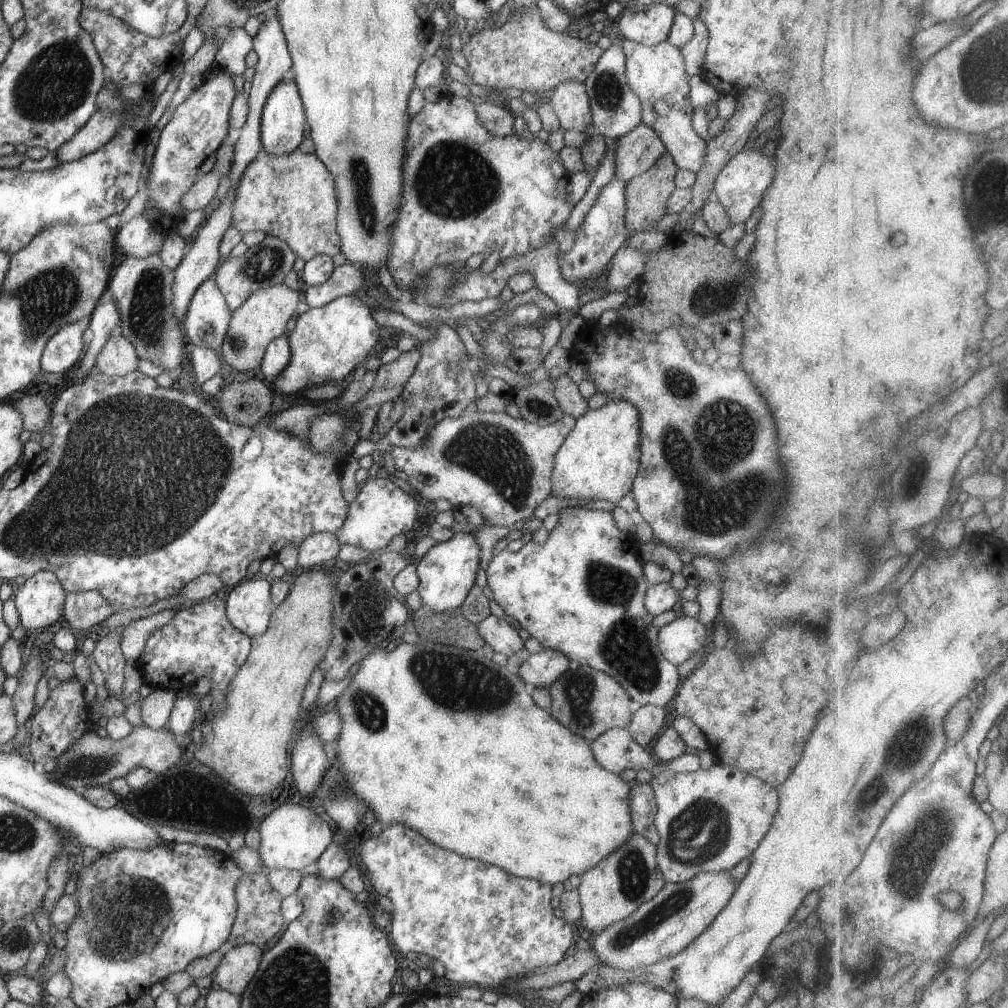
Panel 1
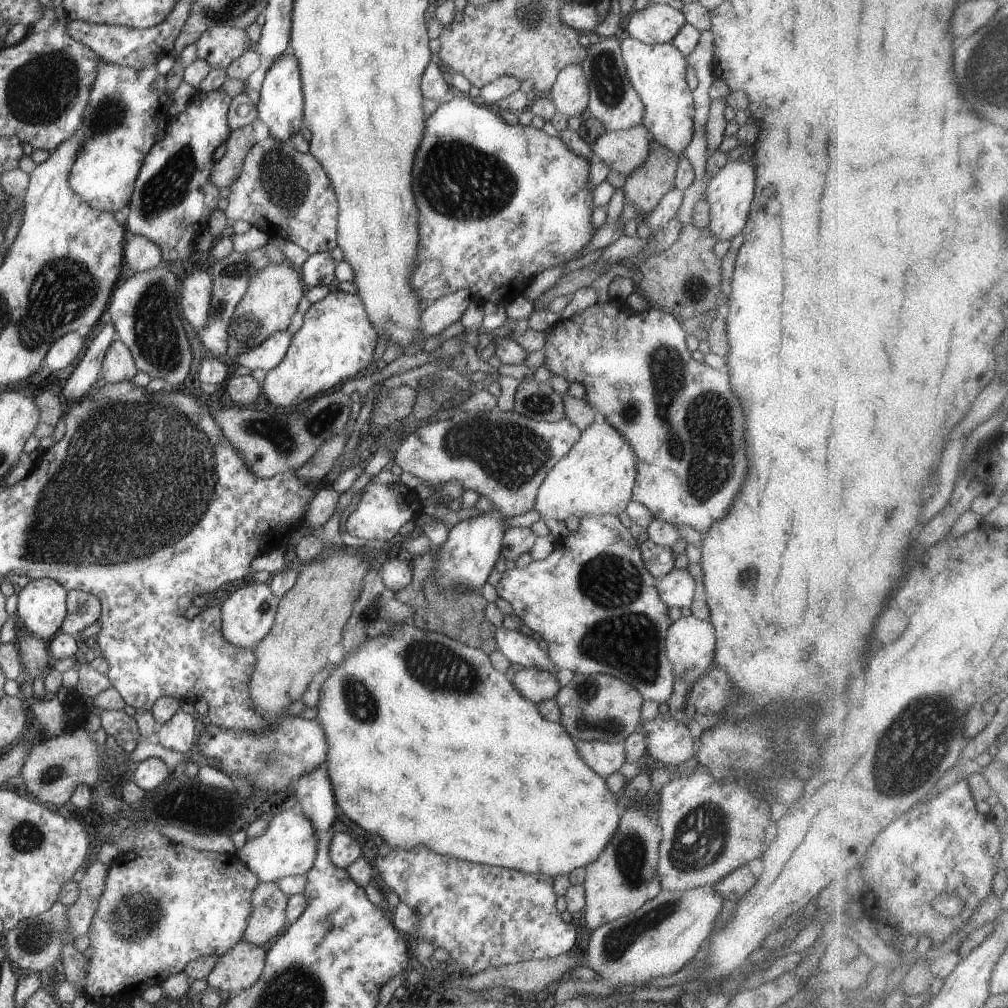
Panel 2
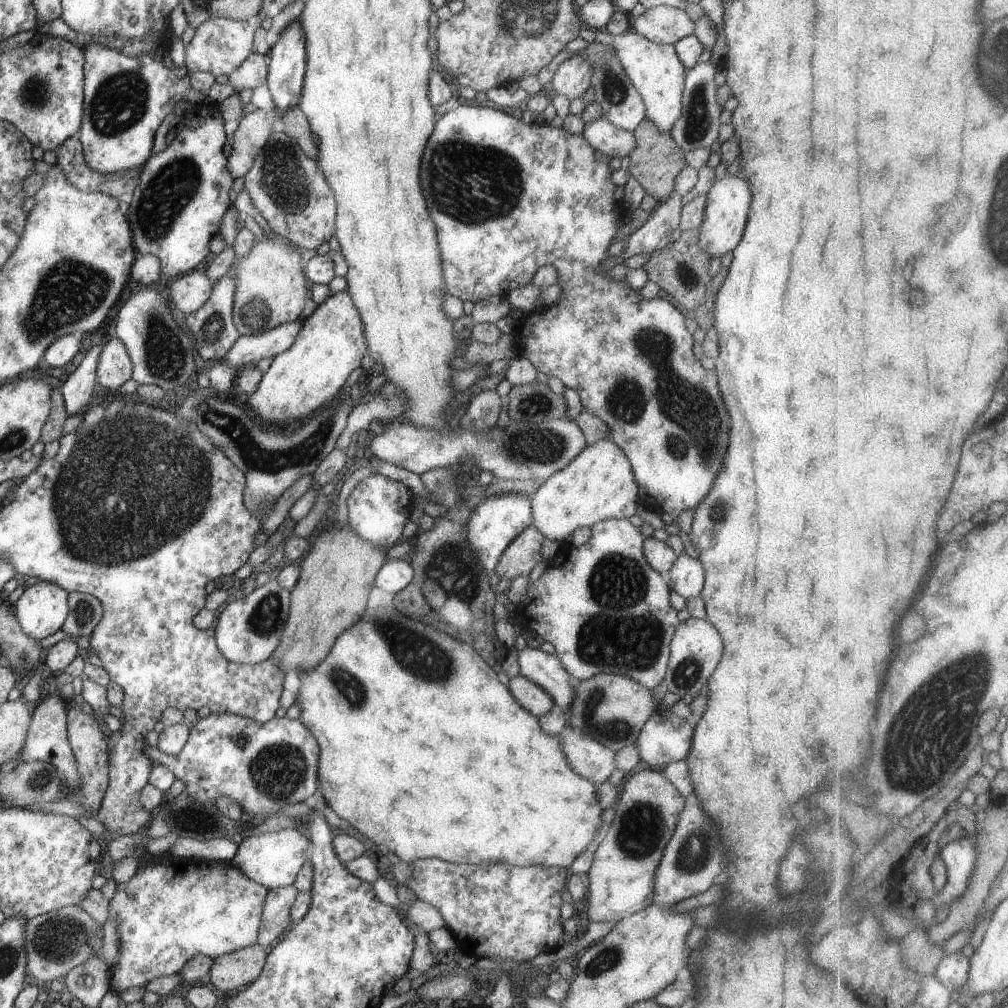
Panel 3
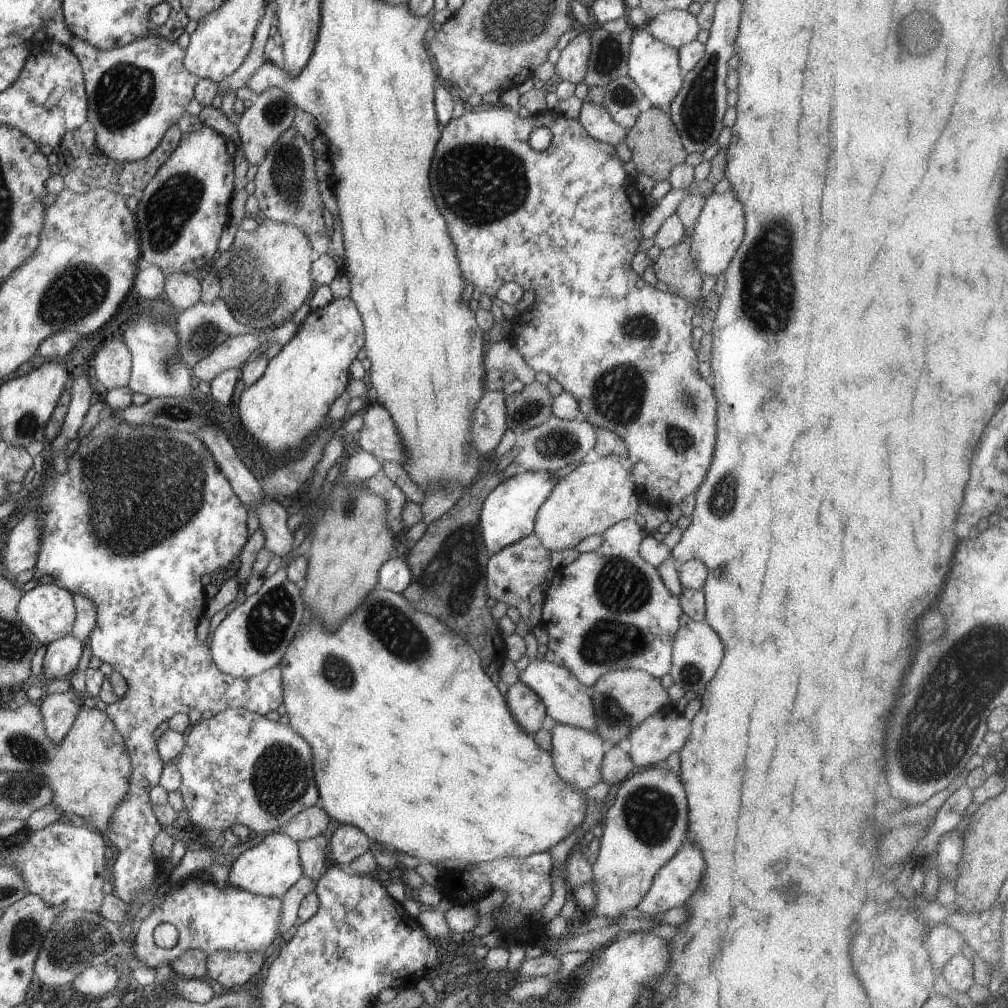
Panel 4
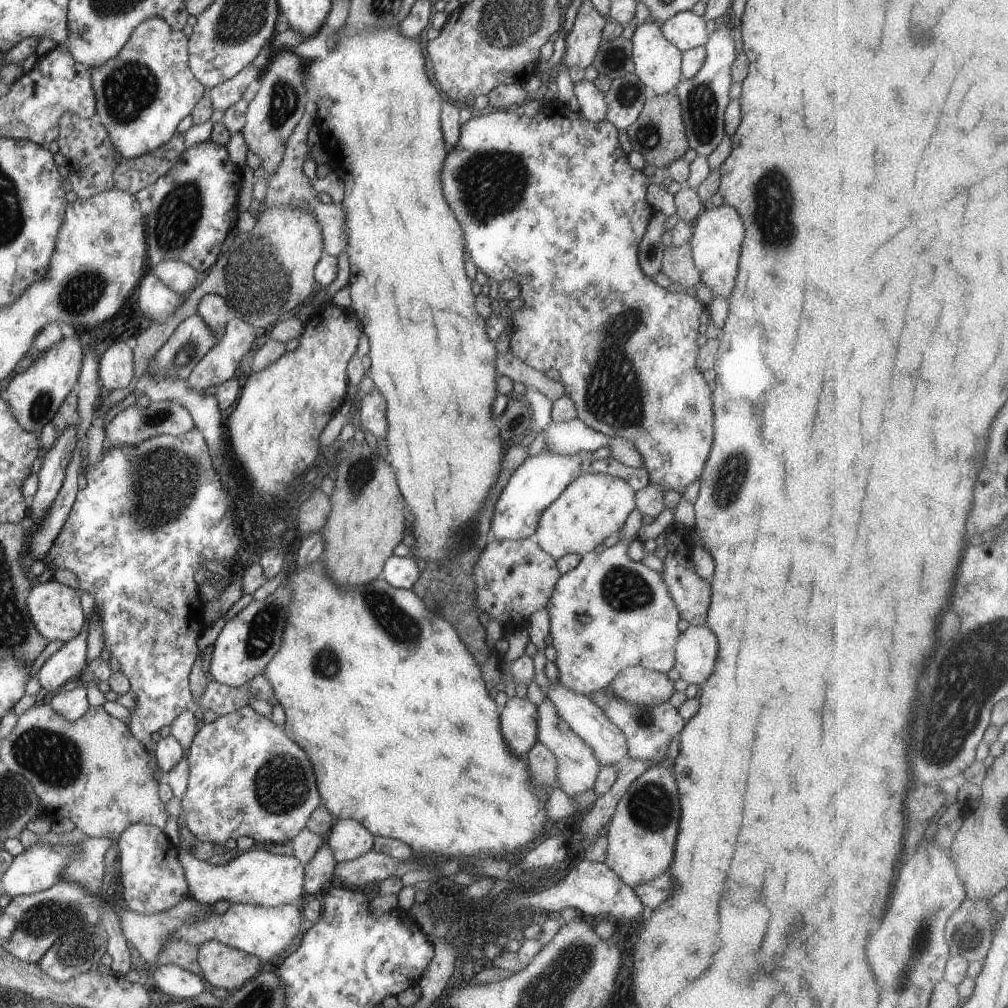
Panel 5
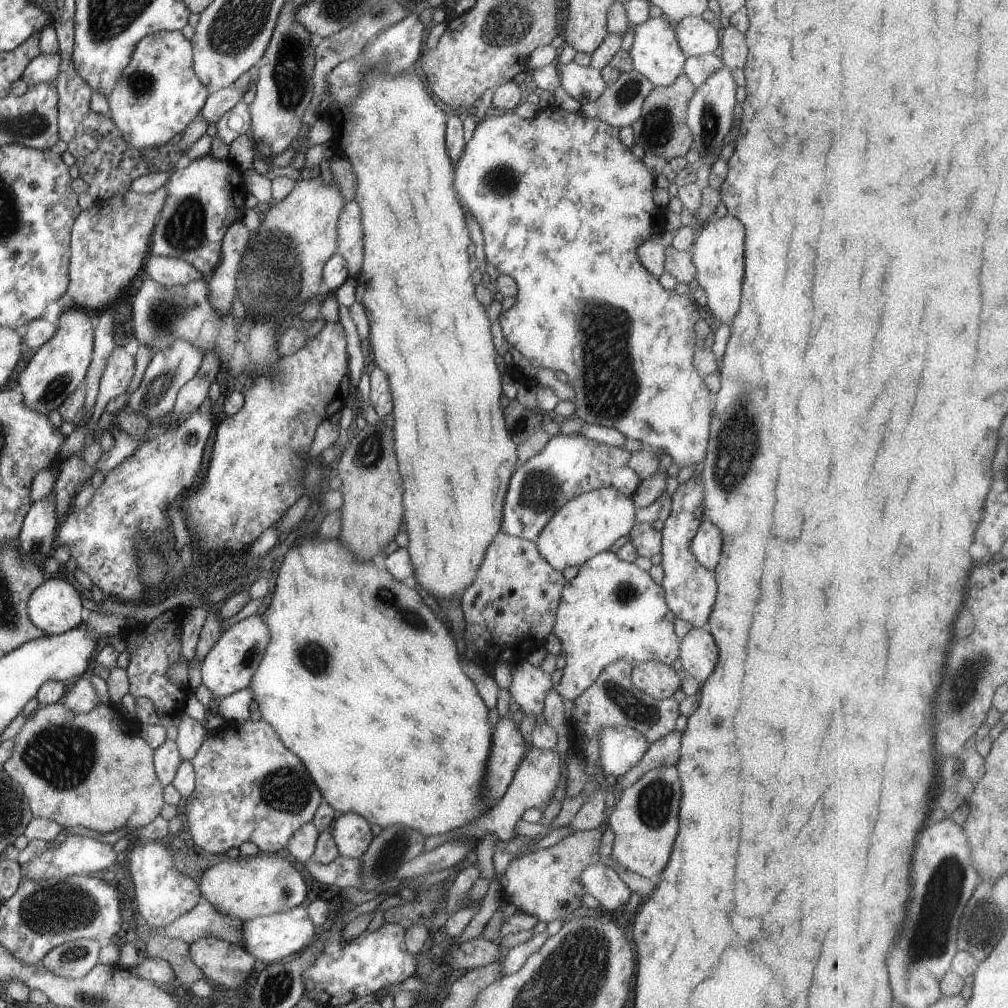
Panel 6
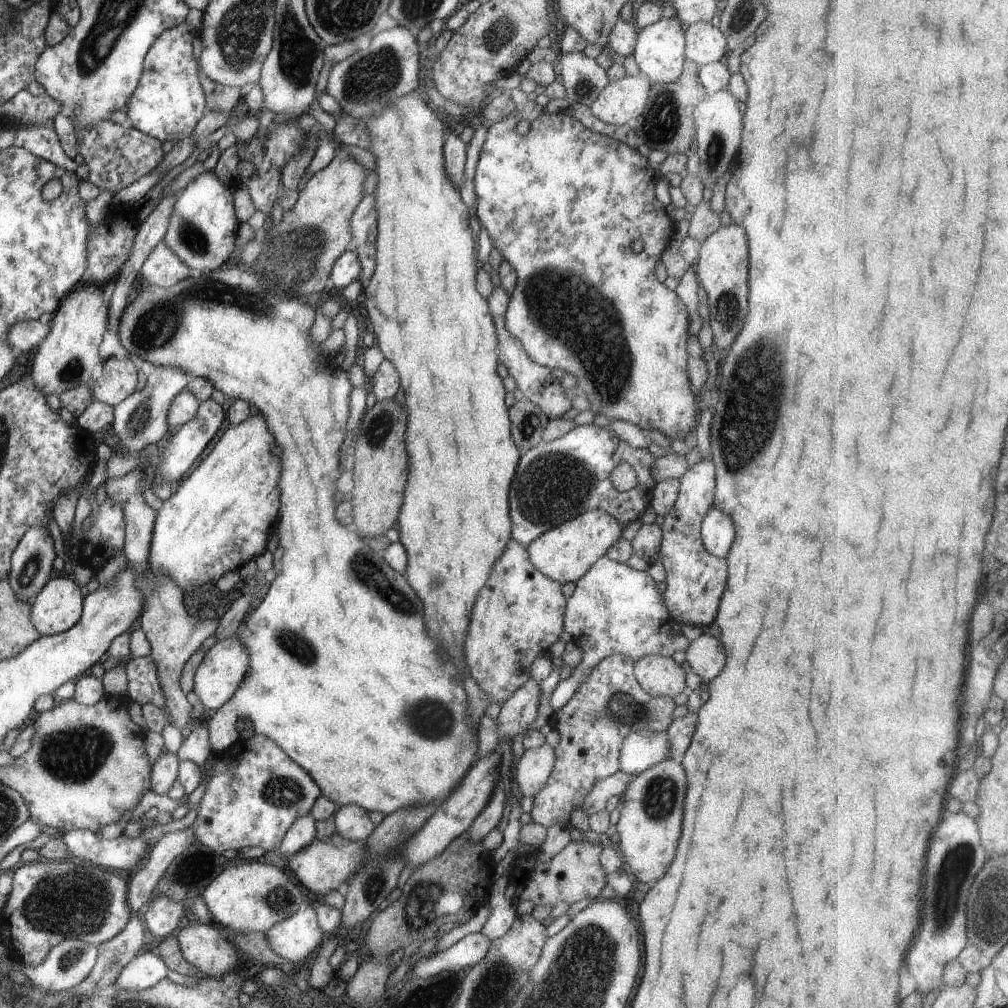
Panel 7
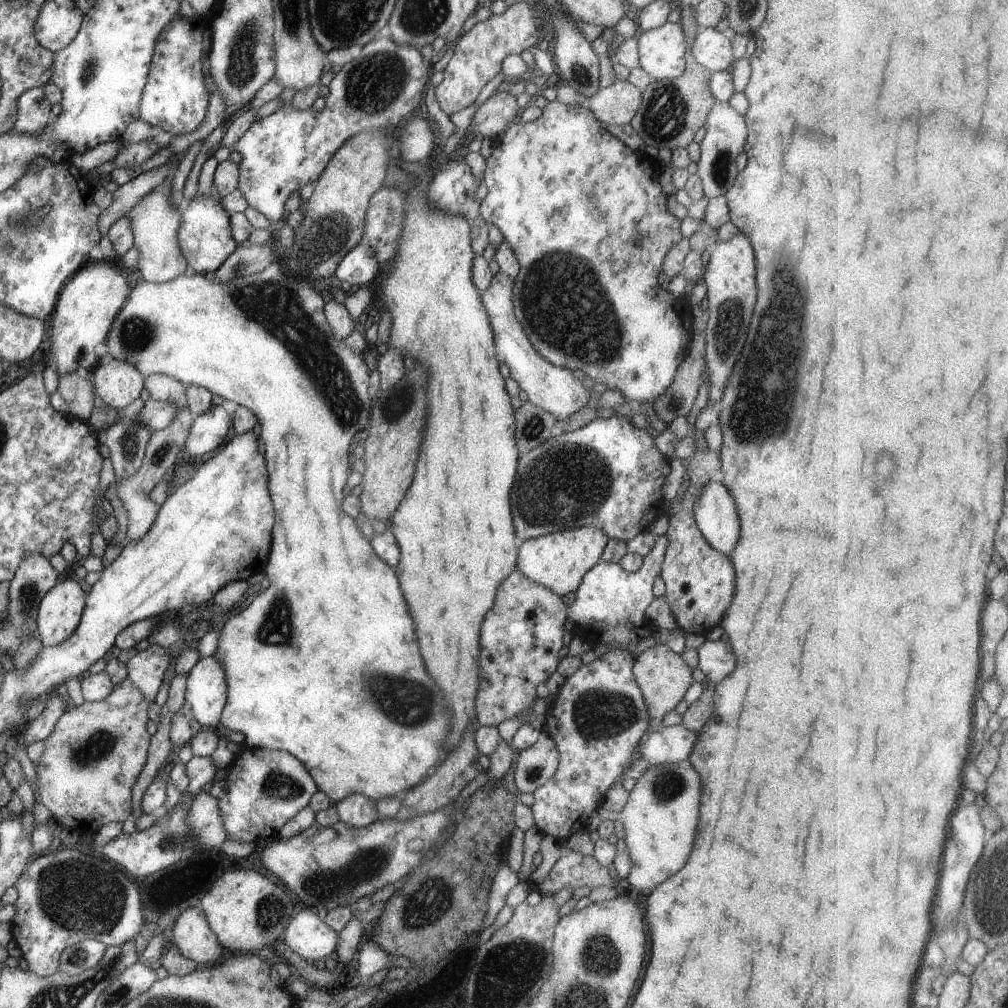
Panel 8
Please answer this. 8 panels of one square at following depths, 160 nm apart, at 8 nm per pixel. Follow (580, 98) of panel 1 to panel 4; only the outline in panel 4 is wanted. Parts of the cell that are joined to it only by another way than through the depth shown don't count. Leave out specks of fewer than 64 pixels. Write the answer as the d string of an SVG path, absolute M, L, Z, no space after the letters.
M581 29L580 34L560 52L560 57L555 65L555 82L582 83L586 77L590 54L591 34Z

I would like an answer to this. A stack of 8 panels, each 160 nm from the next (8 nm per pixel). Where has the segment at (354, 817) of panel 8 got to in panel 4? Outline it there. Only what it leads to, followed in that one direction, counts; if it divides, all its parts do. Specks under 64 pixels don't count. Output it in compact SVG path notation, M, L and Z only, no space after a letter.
M335 825L327 837L328 857L331 863L338 866L350 864L356 858L370 852L372 841L356 826Z

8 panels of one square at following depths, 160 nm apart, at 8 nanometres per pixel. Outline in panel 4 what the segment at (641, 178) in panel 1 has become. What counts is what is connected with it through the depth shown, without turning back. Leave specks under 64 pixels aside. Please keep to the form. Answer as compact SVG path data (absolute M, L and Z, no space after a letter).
M651 106L646 112L638 114L637 122L632 129L628 129L624 143L632 152L631 161L634 162L638 174L644 174L656 182L668 180L672 168L684 164L688 154L674 122L670 120L668 110L656 106Z

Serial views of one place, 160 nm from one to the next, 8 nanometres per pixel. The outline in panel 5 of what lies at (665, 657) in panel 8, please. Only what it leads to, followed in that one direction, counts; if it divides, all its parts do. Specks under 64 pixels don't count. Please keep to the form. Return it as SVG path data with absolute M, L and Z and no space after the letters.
M630 666L616 674L610 682L612 692L630 704L656 706L666 703L675 693L675 683L667 674Z

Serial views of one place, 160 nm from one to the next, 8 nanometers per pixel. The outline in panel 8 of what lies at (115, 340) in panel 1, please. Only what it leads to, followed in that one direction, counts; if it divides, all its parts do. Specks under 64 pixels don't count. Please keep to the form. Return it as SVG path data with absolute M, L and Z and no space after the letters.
M112 359L108 364L99 365L88 374L104 405L122 410L136 399L145 387L145 376L127 362Z

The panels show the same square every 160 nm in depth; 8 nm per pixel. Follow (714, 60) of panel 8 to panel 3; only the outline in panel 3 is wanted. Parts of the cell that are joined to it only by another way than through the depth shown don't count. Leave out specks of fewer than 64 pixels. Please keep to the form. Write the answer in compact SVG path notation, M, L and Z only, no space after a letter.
M660 5L646 9L636 20L632 19L631 30L652 42L662 43L663 45L675 45L679 40L695 34L695 22L682 9Z

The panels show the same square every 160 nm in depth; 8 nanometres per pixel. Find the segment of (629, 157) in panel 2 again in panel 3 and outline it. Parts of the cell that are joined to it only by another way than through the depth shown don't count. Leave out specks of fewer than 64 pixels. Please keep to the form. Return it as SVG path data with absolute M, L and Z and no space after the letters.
M606 115L590 124L585 124L582 133L590 146L611 159L615 156L626 158L636 146L634 133L614 126Z

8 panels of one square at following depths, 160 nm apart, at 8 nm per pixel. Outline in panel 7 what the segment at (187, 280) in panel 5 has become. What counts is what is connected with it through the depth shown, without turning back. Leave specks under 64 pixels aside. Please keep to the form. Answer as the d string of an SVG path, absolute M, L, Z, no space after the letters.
M162 240L146 258L140 274L150 285L168 288L190 278L189 269Z

